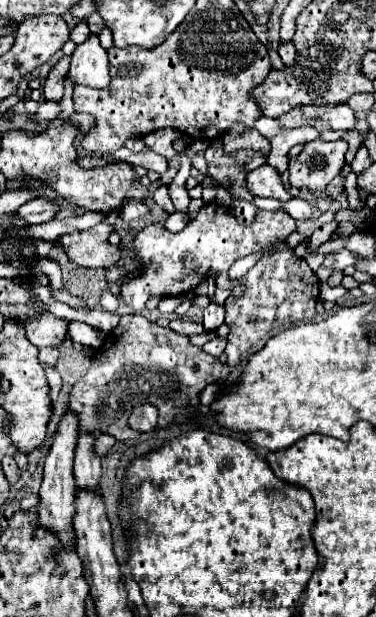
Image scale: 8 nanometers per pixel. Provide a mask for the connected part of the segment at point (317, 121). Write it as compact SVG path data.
M342 103L342 105L332 107L322 117L306 119L306 123L314 125L314 127L330 127L334 131L348 131L348 129L354 127L354 111L348 105Z

